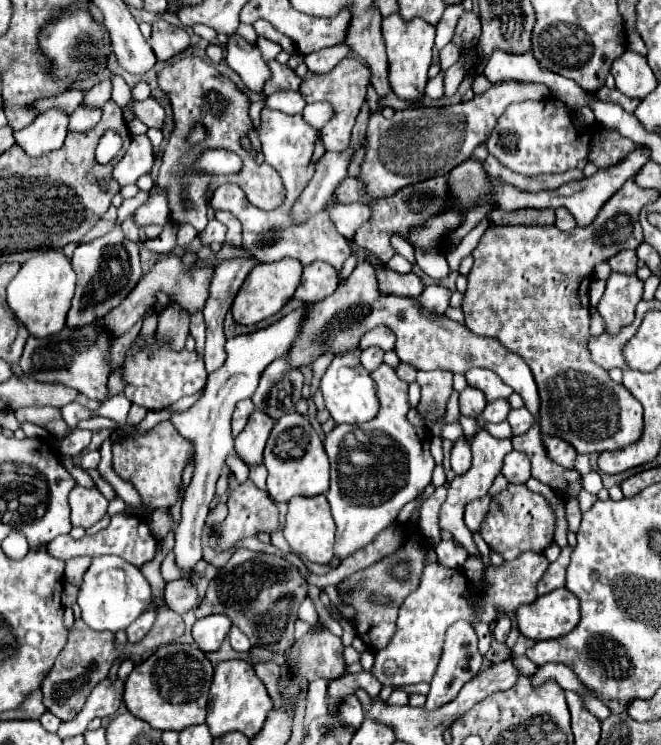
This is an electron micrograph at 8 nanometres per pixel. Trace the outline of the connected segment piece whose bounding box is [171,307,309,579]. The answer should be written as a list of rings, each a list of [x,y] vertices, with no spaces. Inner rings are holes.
[[[301,307],[293,311],[291,315],[281,317],[277,323],[259,329],[255,333],[237,335],[233,339],[227,339],[227,361],[221,369],[207,375],[205,383],[205,395],[185,413],[173,415],[171,421],[177,427],[177,431],[189,439],[195,447],[195,469],[191,483],[187,487],[183,505],[181,505],[181,523],[175,529],[175,563],[183,571],[183,579],[191,579],[189,571],[195,567],[195,563],[201,559],[201,535],[203,525],[209,513],[209,503],[215,497],[215,483],[219,475],[223,473],[225,459],[233,453],[233,435],[231,435],[231,413],[235,405],[241,399],[251,399],[253,391],[257,389],[257,379],[261,377],[261,371],[279,357],[285,357],[289,353],[289,347],[293,345],[293,339],[297,337],[301,319],[305,317],[309,307]]]

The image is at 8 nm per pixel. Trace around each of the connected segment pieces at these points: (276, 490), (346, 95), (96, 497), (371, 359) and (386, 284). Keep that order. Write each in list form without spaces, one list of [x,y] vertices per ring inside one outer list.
[[[299,413],[275,421],[265,447],[265,467],[269,471],[267,491],[273,501],[287,503],[295,495],[319,495],[329,489],[329,461],[323,443],[309,419]]]
[[[343,59],[329,73],[325,73],[325,75],[313,75],[309,79],[303,79],[301,93],[305,95],[307,103],[329,101],[335,107],[335,117],[321,129],[323,143],[325,143],[327,151],[343,151],[345,147],[349,147],[349,143],[351,143],[351,129],[353,129],[355,119],[359,115],[359,109],[361,109],[361,105],[365,101],[369,85],[371,85],[369,67],[363,65],[357,59]]]
[[[75,485],[69,493],[69,505],[71,505],[71,525],[87,529],[107,513],[109,501],[103,499],[101,493],[91,491],[91,487]]]
[[[379,347],[363,349],[359,357],[361,357],[361,365],[363,365],[367,371],[375,371],[375,369],[383,363],[383,351],[381,351]]]
[[[377,267],[375,273],[377,273],[377,281],[379,281],[379,291],[383,291],[383,293],[417,297],[417,293],[423,291],[423,283],[415,273],[401,275],[387,267]]]

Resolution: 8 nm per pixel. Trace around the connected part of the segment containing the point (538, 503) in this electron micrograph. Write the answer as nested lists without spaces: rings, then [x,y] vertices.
[[[509,485],[503,493],[491,497],[491,507],[483,523],[481,535],[485,543],[497,551],[505,561],[517,559],[523,551],[543,553],[553,541],[555,511],[543,495],[531,493],[525,485]]]

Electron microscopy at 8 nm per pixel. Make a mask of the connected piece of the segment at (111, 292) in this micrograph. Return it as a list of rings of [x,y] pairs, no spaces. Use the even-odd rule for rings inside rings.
[[[119,227],[99,239],[77,245],[71,257],[71,265],[77,273],[77,289],[71,301],[71,309],[67,313],[69,329],[91,325],[97,319],[103,319],[113,307],[117,307],[129,295],[129,291],[143,277],[139,263],[139,247],[133,241],[125,239]]]

